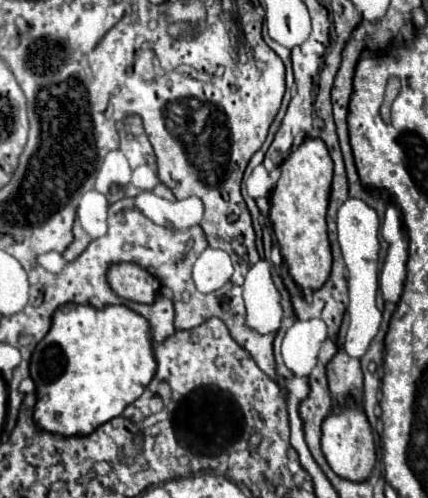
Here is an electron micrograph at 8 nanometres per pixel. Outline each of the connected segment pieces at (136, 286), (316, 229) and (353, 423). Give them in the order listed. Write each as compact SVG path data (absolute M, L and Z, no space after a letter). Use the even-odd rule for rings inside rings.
M115 263L107 269L107 283L109 287L123 299L139 301L139 303L153 303L155 277L139 267L137 263Z
M307 139L281 165L281 177L271 195L269 219L273 233L289 269L289 275L299 289L317 291L331 273L331 247L327 239L327 201L331 191L333 161L321 139Z
M347 397L345 403L341 403L341 411L331 411L323 423L321 423L321 451L339 477L351 477L351 481L363 481L363 477L369 477L373 465L375 465L375 445L373 445L373 429L367 421L365 411L353 401L353 397Z

